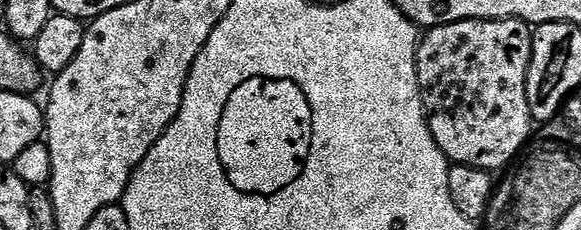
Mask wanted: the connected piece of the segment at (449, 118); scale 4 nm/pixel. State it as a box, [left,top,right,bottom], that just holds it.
[416,19,534,171]

